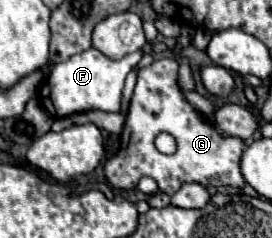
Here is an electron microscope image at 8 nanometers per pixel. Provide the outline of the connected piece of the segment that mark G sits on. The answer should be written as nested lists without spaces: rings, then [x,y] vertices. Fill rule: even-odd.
[[[164,56],[142,68],[126,114],[122,130],[122,150],[104,162],[106,180],[120,190],[134,190],[142,176],[150,176],[158,182],[158,188],[172,196],[180,184],[198,182],[202,186],[234,186],[242,188],[244,178],[240,174],[240,156],[244,140],[236,136],[224,136],[210,120],[206,120],[182,94],[176,82],[178,60]],[[160,132],[174,136],[178,150],[172,156],[164,156],[154,148],[154,138]]]

